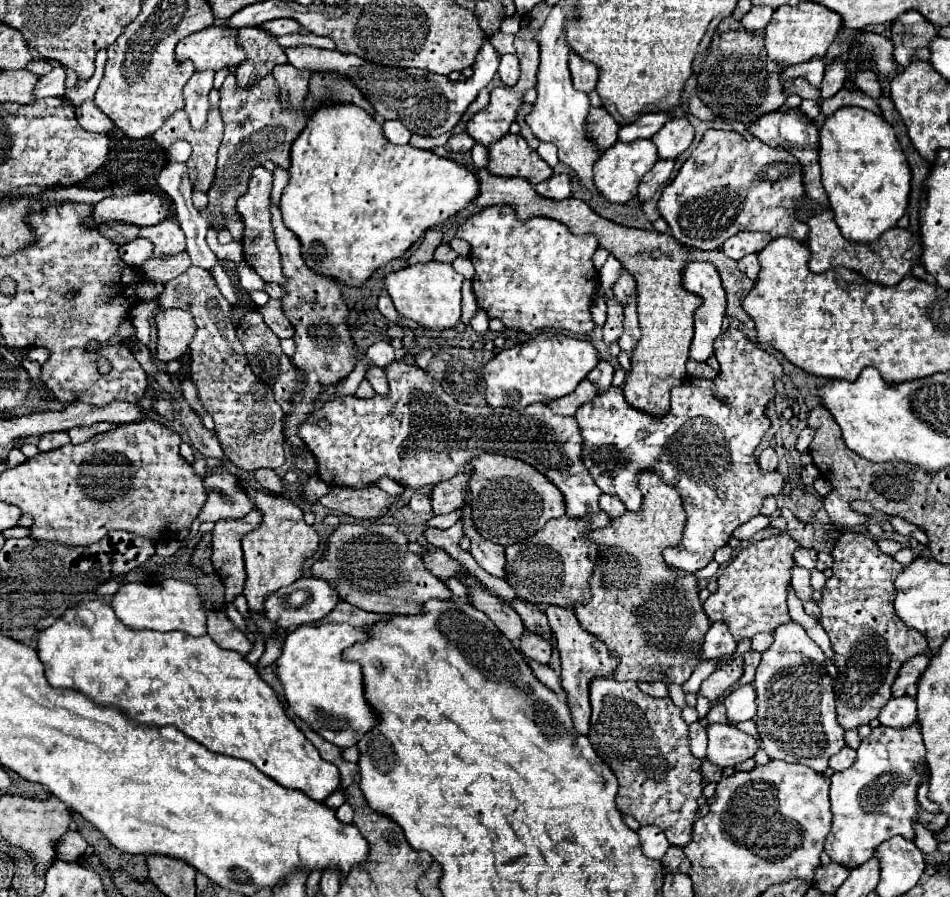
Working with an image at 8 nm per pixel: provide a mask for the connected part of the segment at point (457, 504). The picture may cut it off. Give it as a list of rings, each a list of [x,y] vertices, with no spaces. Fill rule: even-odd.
[[[469,471],[457,473],[453,479],[437,483],[433,487],[433,493],[431,493],[433,515],[445,515],[445,513],[451,513],[463,507],[467,479],[469,479]]]

